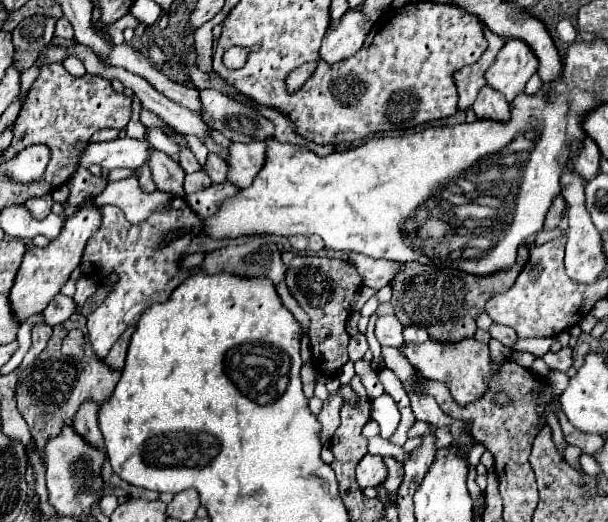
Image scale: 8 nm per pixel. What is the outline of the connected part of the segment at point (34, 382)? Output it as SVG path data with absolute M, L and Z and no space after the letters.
M49 340L47 348L39 354L33 366L23 370L17 384L17 408L25 418L25 422L29 424L31 436L35 438L39 452L43 450L45 440L55 436L63 424L73 424L73 416L77 408L83 404L83 400L91 398L97 404L101 404L103 400L109 398L119 378L121 372L107 366L103 360L99 360L95 352L91 352L89 342L83 358L77 362L63 356L59 344L53 344L53 340Z

